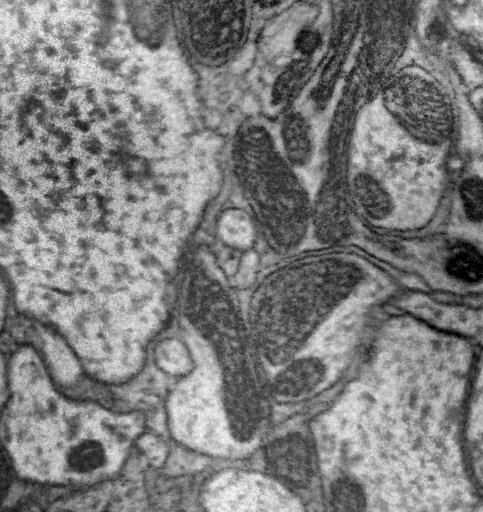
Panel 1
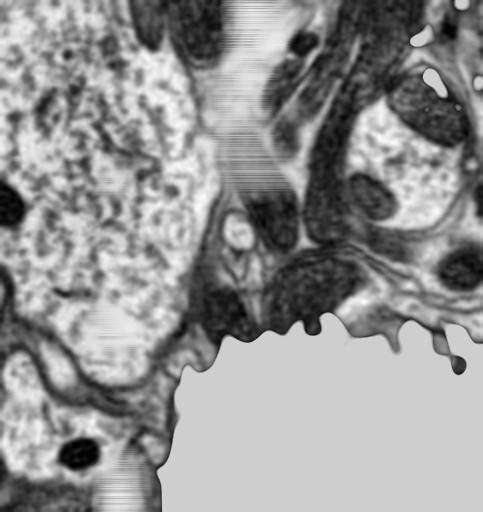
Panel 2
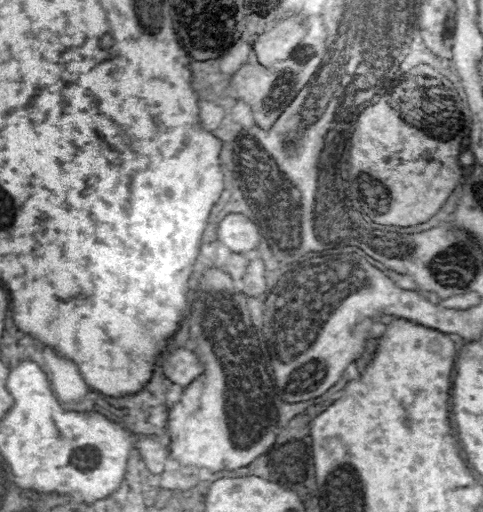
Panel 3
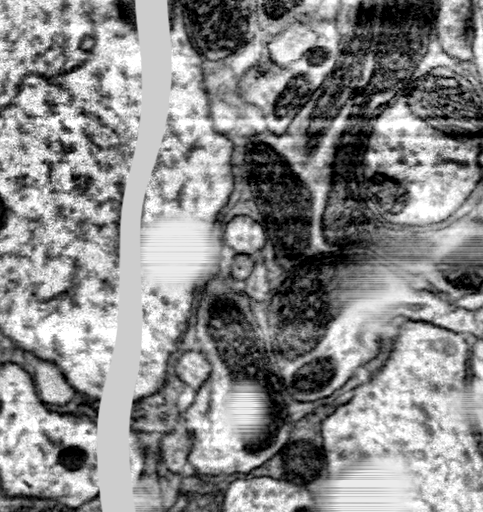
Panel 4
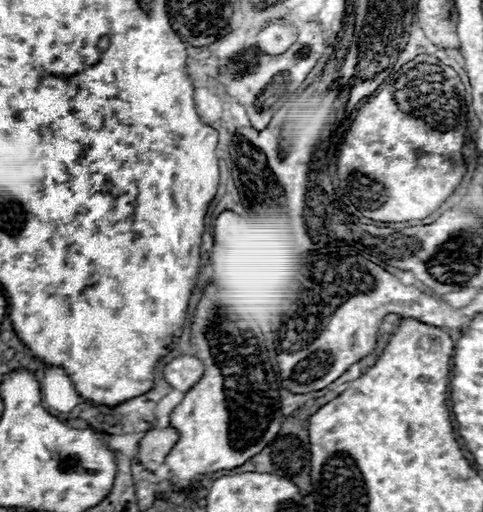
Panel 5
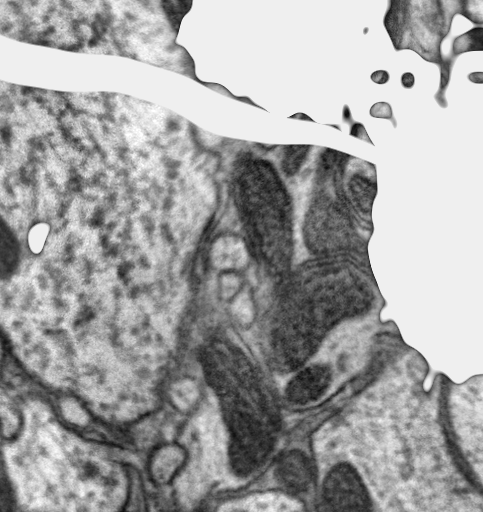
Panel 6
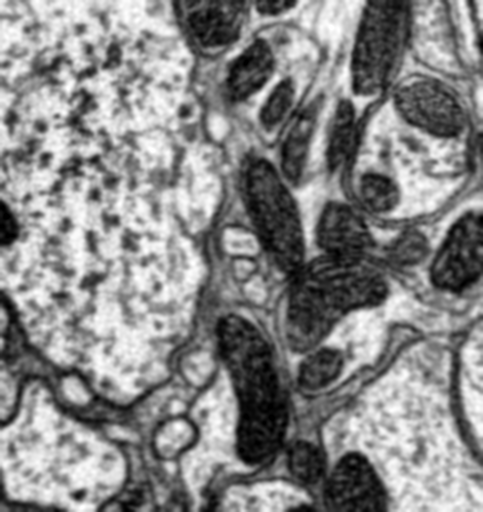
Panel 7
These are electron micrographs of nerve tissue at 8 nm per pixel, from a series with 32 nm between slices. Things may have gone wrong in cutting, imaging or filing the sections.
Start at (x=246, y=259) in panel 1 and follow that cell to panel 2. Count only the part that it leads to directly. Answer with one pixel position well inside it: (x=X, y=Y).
(x=254, y=278)

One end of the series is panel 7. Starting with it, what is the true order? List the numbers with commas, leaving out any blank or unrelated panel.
7, 6, 5, 4, 3, 2, 1

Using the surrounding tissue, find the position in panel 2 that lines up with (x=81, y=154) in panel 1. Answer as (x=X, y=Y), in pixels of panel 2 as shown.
(x=95, y=153)

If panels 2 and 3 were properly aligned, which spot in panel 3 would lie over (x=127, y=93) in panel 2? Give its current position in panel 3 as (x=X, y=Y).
(x=124, y=87)

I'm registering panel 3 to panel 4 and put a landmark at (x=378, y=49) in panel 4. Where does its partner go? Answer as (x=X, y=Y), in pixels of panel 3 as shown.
(x=361, y=48)

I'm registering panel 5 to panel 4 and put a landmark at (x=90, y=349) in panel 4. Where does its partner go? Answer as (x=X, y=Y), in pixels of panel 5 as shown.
(x=100, y=352)

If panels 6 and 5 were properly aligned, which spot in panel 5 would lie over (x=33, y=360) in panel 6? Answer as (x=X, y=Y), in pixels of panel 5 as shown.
(x=30, y=328)

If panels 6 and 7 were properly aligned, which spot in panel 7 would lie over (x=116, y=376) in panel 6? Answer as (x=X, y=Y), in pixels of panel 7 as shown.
(x=124, y=344)

